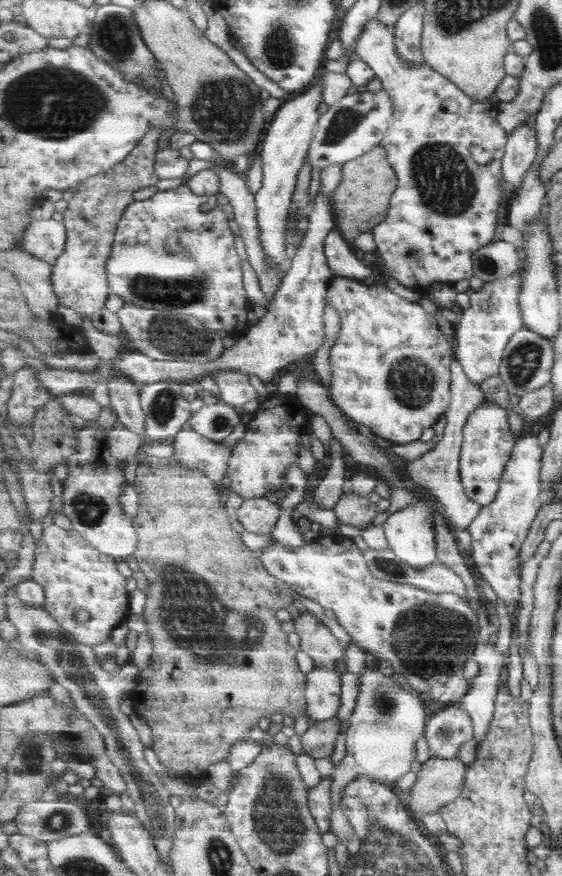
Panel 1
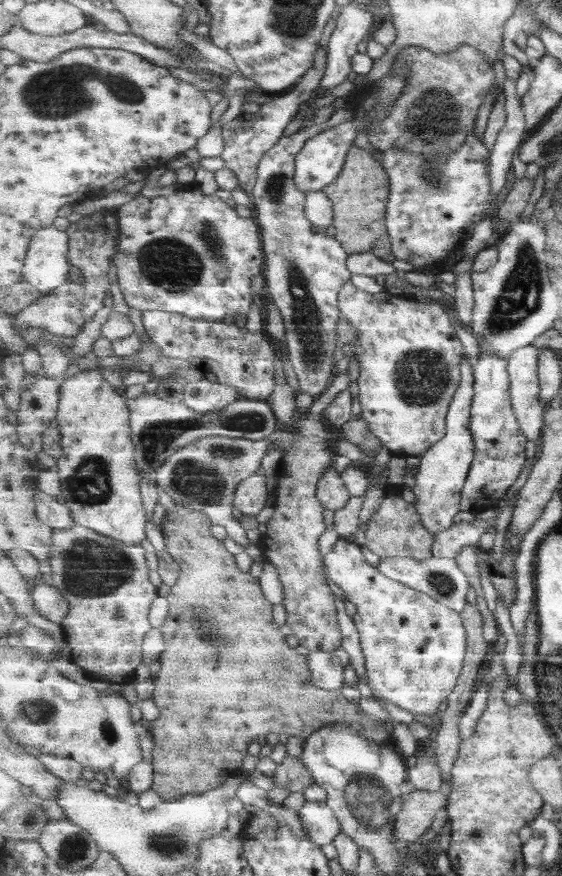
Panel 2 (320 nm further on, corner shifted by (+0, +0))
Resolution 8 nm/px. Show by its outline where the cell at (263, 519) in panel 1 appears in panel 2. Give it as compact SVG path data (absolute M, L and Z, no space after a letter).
M253 474L249 478L242 480L237 487L234 498L234 508L239 509L244 514L257 516L267 502L267 496L273 492L267 492L266 477L260 474Z

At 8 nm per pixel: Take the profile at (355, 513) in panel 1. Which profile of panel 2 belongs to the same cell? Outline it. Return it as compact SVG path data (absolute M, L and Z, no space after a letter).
M334 466L329 467L318 482L318 499L322 501L322 505L326 509L336 511L340 508L345 508L349 499L352 497L342 473Z

